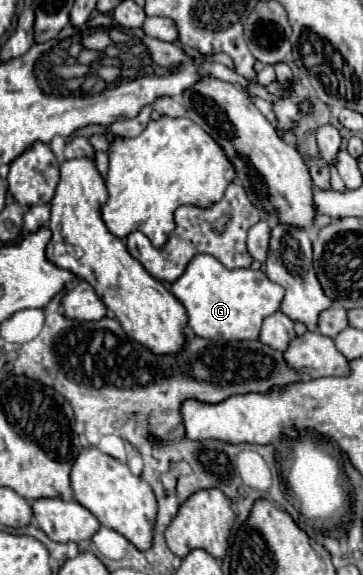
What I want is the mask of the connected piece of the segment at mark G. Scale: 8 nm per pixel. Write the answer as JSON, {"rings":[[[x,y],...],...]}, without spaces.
{"rings":[[[197,255],[185,273],[171,285],[171,293],[185,305],[189,329],[197,337],[213,341],[255,341],[265,317],[281,309],[283,287],[273,283],[263,271],[227,269],[211,255]]]}

